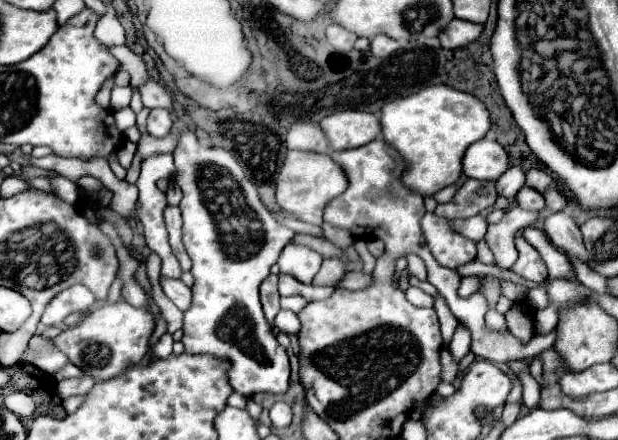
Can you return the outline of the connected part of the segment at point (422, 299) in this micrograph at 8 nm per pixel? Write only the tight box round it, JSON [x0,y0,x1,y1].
[407,286,433,308]

